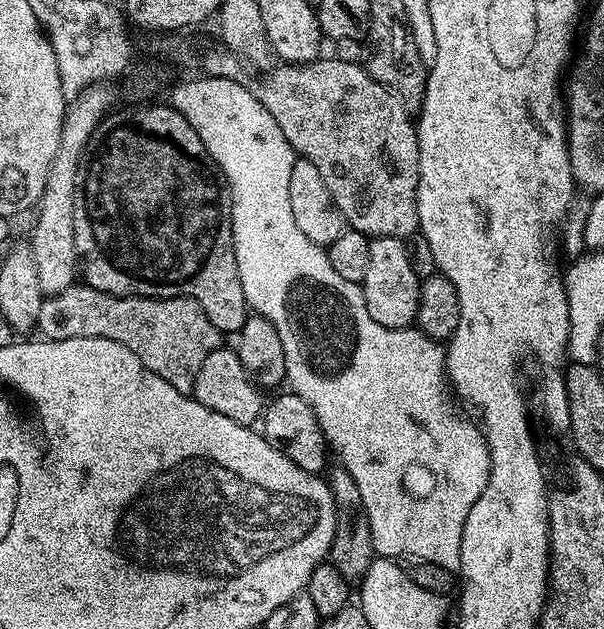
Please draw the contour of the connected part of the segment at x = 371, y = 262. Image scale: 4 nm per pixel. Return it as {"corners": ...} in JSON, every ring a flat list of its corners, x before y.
{"corners":[[374,238,369,244,367,276,360,283,361,291,375,324,383,324,388,330,404,330,412,327,417,320,419,292,422,279,411,272,411,260,407,260,405,242,399,238]]}

